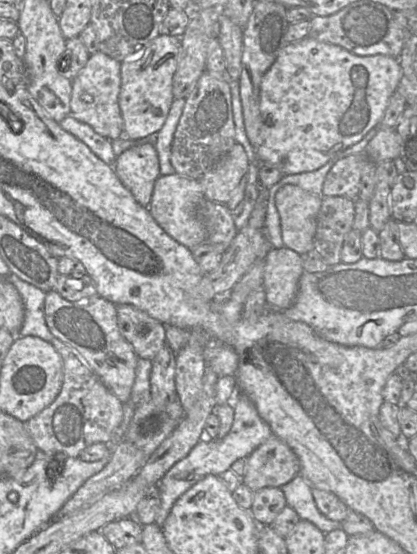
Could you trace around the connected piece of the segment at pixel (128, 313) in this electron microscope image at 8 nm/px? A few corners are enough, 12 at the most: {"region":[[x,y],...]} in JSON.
{"region":[[128,304],[117,323],[139,358],[153,360],[166,344],[166,327]]}

